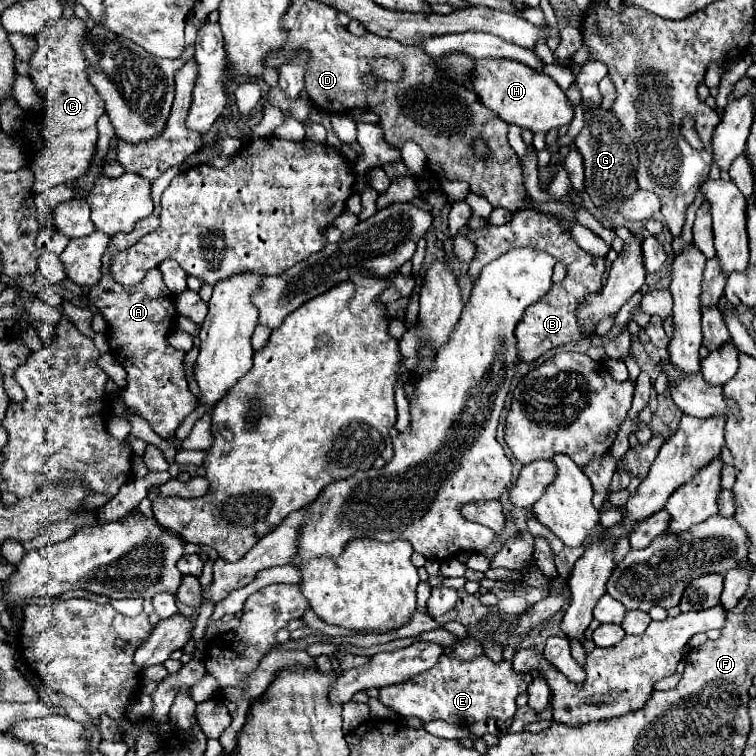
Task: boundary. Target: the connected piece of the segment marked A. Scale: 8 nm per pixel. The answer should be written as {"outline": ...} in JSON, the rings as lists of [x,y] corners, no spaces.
{"outline":[[[149,215],[141,219],[131,233],[119,233],[111,239],[111,245],[103,255],[101,279],[89,291],[89,303],[95,305],[101,311],[103,319],[107,321],[109,327],[105,331],[105,339],[109,351],[117,359],[117,363],[123,365],[127,371],[127,385],[121,389],[119,395],[121,403],[131,413],[141,415],[161,439],[169,439],[175,435],[181,421],[197,407],[197,397],[189,391],[187,385],[185,351],[171,347],[167,341],[169,331],[173,331],[177,323],[175,295],[163,283],[159,269],[147,271],[143,281],[139,281],[139,285],[133,287],[115,285],[109,273],[111,257],[135,245],[135,241],[139,241],[143,235],[155,231],[157,225],[159,225],[159,217]]]}

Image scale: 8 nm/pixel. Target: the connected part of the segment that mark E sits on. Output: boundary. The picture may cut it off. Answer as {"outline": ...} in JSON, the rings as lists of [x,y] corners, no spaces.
{"outline":[[[443,653],[433,671],[409,677],[405,683],[399,685],[379,689],[379,701],[391,707],[395,713],[403,717],[417,717],[423,723],[441,719],[449,723],[471,725],[475,721],[485,721],[491,717],[507,721],[517,711],[515,697],[519,693],[525,693],[531,681],[531,673],[517,673],[511,661],[493,663],[487,655],[463,661]]]}

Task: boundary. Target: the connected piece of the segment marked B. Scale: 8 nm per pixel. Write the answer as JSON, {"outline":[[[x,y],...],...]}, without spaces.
{"outline":[[[519,209],[517,213],[513,213],[513,219],[501,227],[489,225],[481,231],[469,231],[469,241],[477,245],[477,253],[469,267],[471,279],[477,279],[481,269],[493,259],[497,259],[499,253],[507,253],[513,247],[533,247],[533,249],[545,251],[557,261],[565,263],[567,267],[567,277],[561,283],[553,285],[549,293],[543,297],[543,301],[537,301],[535,305],[527,307],[515,329],[517,351],[521,361],[531,363],[553,347],[567,345],[585,337],[579,333],[579,325],[575,321],[575,309],[577,309],[577,303],[583,299],[583,295],[595,293],[603,287],[603,273],[605,273],[603,257],[593,257],[587,251],[583,251],[555,219],[549,219],[547,215],[537,213],[535,209]]]}

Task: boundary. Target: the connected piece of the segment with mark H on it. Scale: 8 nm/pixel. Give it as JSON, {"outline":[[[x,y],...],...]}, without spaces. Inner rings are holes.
{"outline":[[[479,59],[479,65],[475,65],[475,75],[477,79],[473,89],[477,91],[481,103],[507,123],[515,123],[531,133],[549,133],[551,129],[567,127],[573,121],[575,109],[569,103],[567,93],[541,71],[535,73],[517,61]]]}

